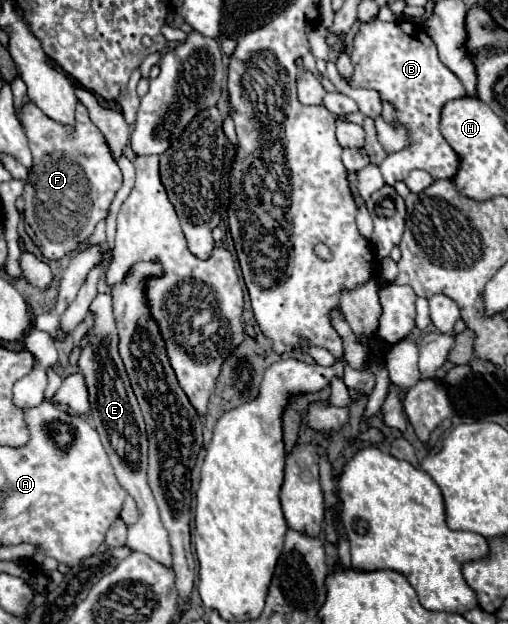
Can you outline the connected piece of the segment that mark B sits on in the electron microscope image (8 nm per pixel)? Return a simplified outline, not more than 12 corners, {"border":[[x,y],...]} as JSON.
{"border":[[414,21],[362,23],[350,85],[378,91],[408,129],[380,165],[388,185],[460,165],[438,125],[464,97]]}

